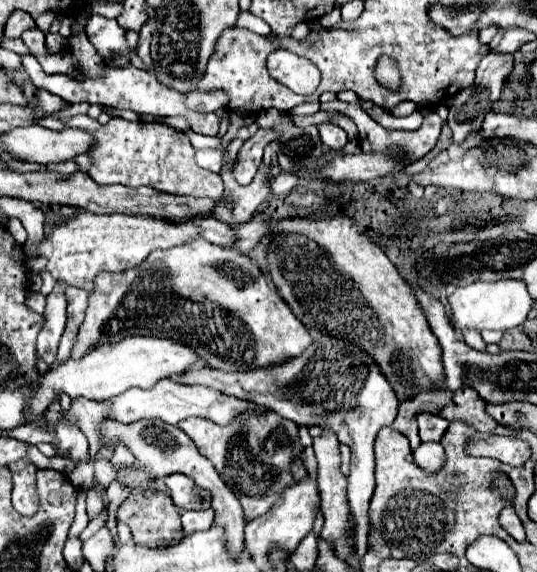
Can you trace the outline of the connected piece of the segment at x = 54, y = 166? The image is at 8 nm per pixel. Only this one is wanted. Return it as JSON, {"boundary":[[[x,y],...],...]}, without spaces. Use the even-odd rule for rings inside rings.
{"boundary":[[[75,161],[49,163],[49,165],[47,165],[47,171],[55,171],[55,173],[63,173],[63,175],[67,175],[67,173],[75,173],[75,171],[77,171],[77,165],[75,165]]]}

